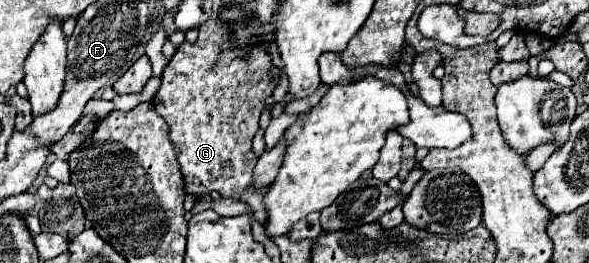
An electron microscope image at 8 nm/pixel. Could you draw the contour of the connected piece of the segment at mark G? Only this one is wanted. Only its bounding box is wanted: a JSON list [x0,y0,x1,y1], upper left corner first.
[153,18,277,226]

